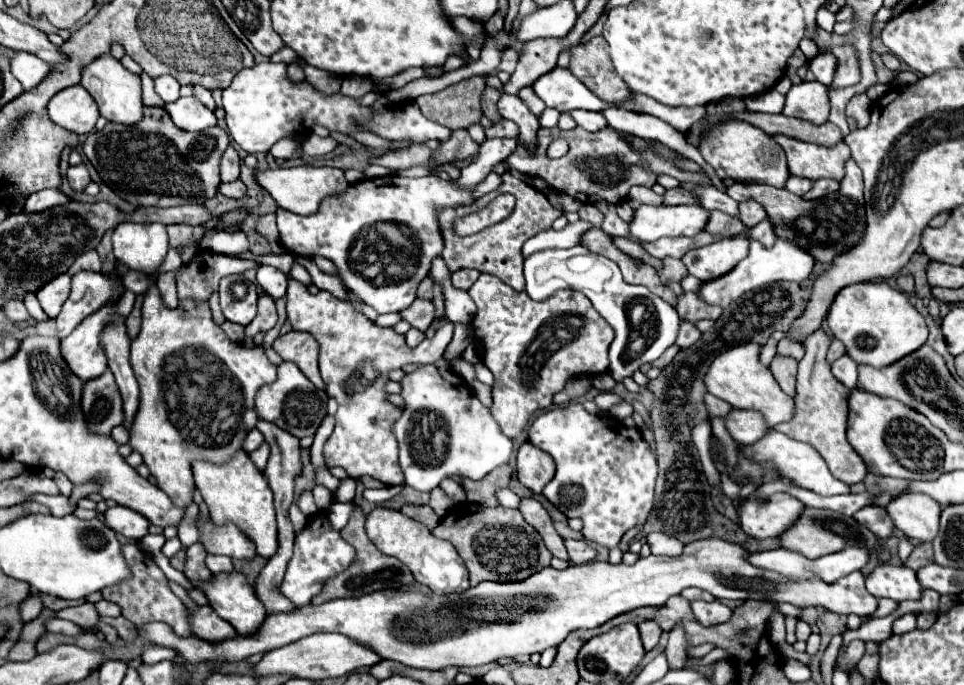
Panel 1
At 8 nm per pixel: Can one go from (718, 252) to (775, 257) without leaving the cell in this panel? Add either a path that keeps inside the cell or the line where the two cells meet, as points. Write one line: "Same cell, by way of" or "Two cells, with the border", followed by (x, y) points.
Two cells, with the border (711, 279), (720, 278), (721, 275), (728, 274), (729, 271), (733, 270), (733, 267), (737, 266), (737, 263), (745, 259), (750, 249), (750, 240)

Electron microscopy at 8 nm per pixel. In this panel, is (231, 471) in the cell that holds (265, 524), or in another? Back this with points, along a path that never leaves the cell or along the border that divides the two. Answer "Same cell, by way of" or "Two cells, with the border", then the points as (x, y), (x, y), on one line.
Same cell, by way of (254, 497)

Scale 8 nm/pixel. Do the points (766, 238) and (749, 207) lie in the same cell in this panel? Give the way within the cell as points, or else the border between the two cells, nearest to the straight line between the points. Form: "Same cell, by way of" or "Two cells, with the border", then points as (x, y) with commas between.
Two cells, with the border (746, 230), (749, 230), (751, 227), (758, 225), (759, 223), (761, 223), (761, 221), (764, 221), (766, 218), (768, 218)

